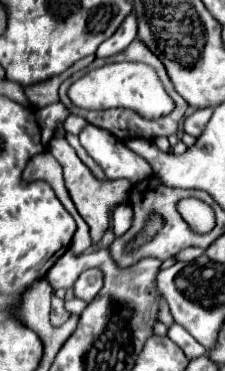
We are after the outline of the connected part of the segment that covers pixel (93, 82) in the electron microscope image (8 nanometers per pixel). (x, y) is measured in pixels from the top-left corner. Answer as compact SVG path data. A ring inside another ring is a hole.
M120 62L120 64L106 64L102 68L96 68L76 80L68 90L70 100L86 110L104 110L104 108L130 108L142 114L144 118L160 118L172 112L174 102L162 88L160 78L156 72L140 62Z

